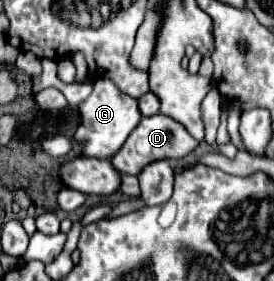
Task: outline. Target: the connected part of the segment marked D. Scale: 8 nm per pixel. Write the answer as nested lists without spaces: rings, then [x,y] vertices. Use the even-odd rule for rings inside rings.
[[[154,115],[154,117],[142,117],[136,125],[136,131],[126,139],[124,147],[110,159],[112,167],[116,167],[122,175],[138,175],[148,163],[158,159],[180,159],[188,155],[192,149],[196,149],[198,141],[174,119],[166,115]]]

